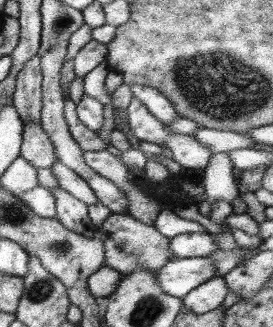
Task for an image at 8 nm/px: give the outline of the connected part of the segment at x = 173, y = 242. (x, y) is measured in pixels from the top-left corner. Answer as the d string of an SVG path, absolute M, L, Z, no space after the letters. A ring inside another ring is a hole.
M211 233L179 234L169 240L170 251L177 259L207 257L218 249L218 242Z

